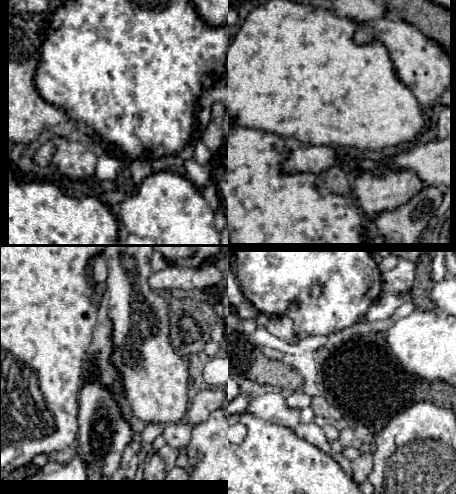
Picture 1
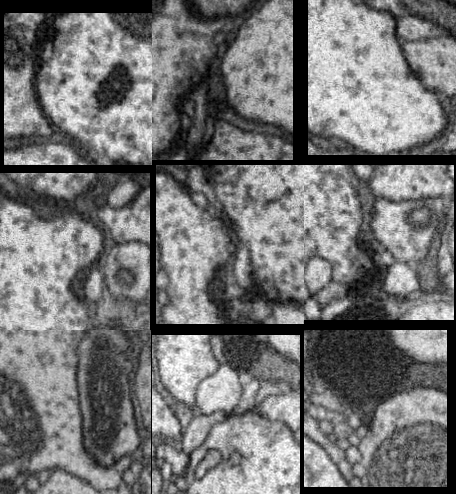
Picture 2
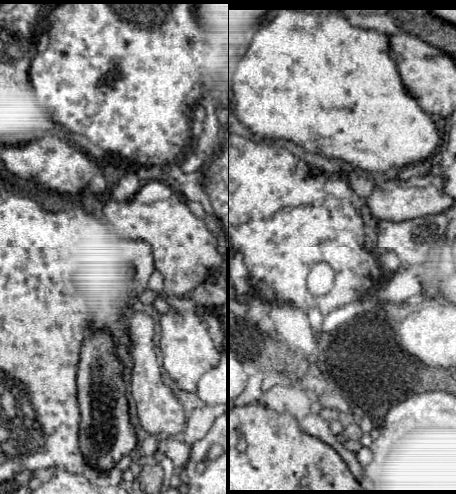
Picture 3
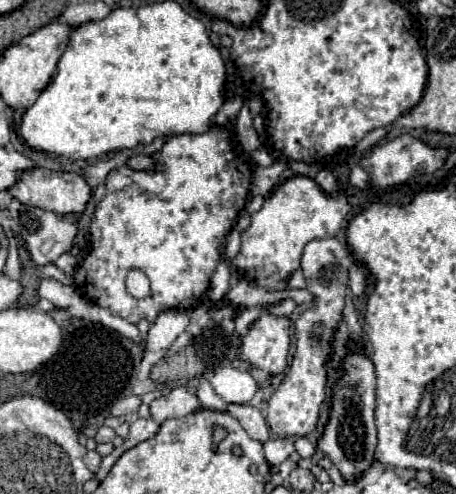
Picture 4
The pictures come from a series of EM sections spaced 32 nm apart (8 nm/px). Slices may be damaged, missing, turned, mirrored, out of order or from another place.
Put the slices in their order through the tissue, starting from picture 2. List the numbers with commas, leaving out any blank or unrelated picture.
2, 3, 4, 1

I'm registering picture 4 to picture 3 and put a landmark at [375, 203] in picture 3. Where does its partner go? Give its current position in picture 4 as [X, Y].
[80, 194]

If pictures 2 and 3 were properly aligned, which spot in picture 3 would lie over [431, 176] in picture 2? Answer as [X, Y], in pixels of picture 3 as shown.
[433, 195]

